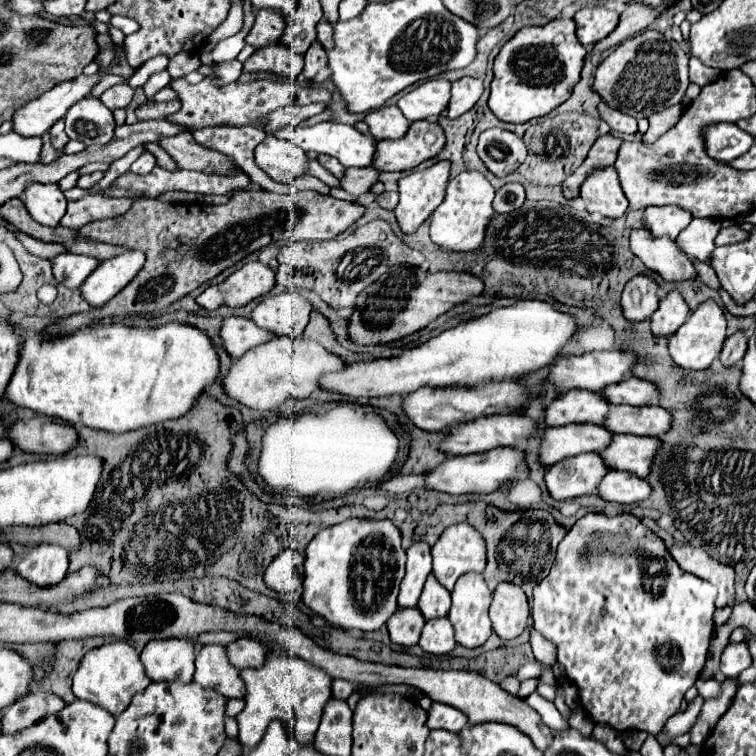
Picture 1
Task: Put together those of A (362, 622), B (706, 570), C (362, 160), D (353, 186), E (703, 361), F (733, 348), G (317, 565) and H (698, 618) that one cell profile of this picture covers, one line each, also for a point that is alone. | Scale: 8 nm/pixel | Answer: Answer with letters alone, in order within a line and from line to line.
A G
B
C
D
E
F
H

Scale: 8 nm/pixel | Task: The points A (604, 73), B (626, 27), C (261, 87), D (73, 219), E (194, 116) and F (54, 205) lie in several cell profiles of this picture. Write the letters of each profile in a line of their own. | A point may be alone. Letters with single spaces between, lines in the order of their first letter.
A
B
C E
D
F

